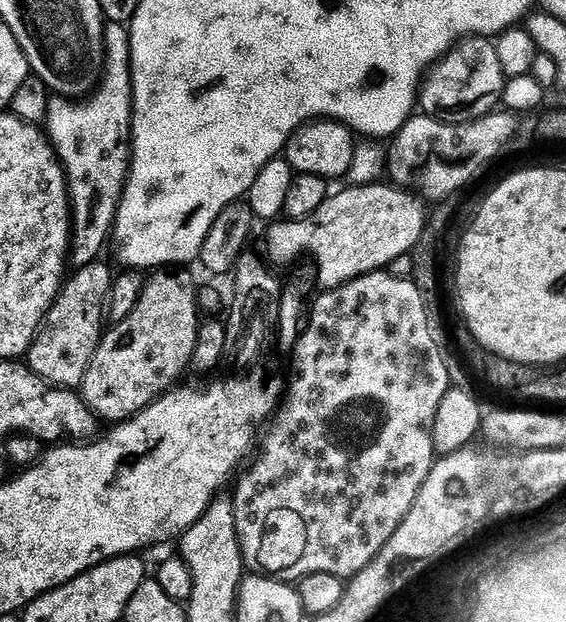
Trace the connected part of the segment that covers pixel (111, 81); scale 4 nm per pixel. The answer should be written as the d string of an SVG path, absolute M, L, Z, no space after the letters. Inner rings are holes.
M107 24L106 28L105 28L105 71L102 73L101 83L99 85L99 87L95 90L94 94L89 99L86 99L84 102L72 102L70 99L67 99L67 98L52 99L51 106L50 106L49 110L47 111L47 119L45 121L45 131L48 135L51 143L54 144L55 151L59 153L59 162L60 162L60 164L63 165L63 169L67 173L67 183L69 185L69 195L71 197L71 203L73 205L73 247L70 249L70 252L69 252L69 256L70 256L69 260L70 260L70 263L72 265L74 265L74 267L76 269L84 268L85 265L87 265L87 264L96 263L96 261L98 261L100 259L100 257L102 257L99 255L102 254L103 247L105 247L107 244L107 236L108 236L108 240L109 240L109 233L112 231L112 229L114 229L115 216L119 212L119 201L123 199L123 189L127 187L127 178L128 178L128 175L131 170L131 153L133 151L133 141L131 139L131 118L132 118L132 115L133 115L133 101L131 99L131 34L130 34L130 31L128 31L128 29L126 27L124 27L124 25L122 25L122 24Z

